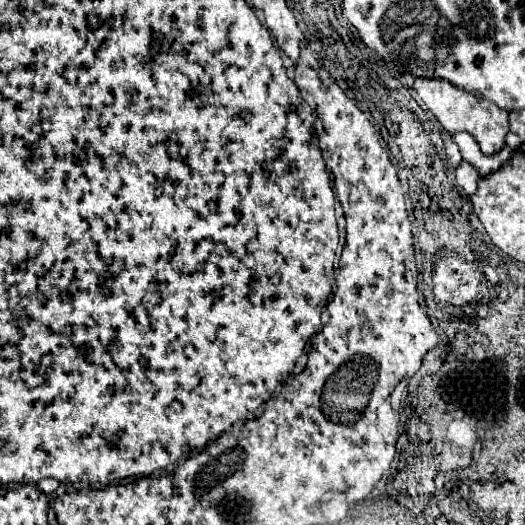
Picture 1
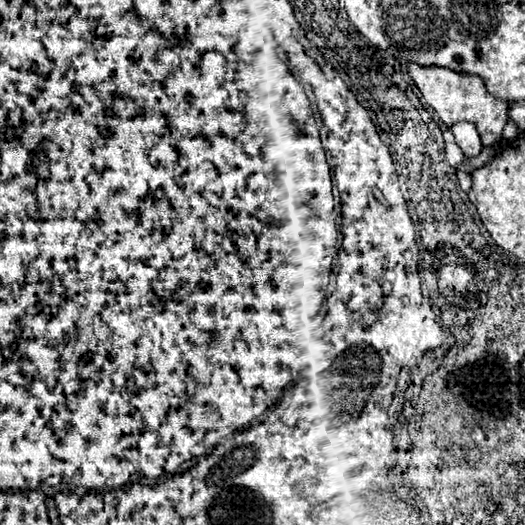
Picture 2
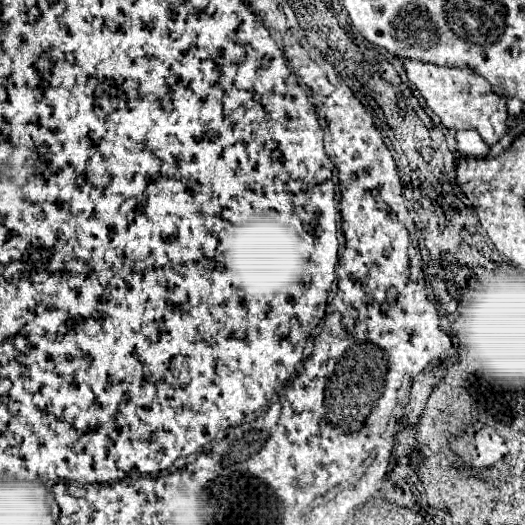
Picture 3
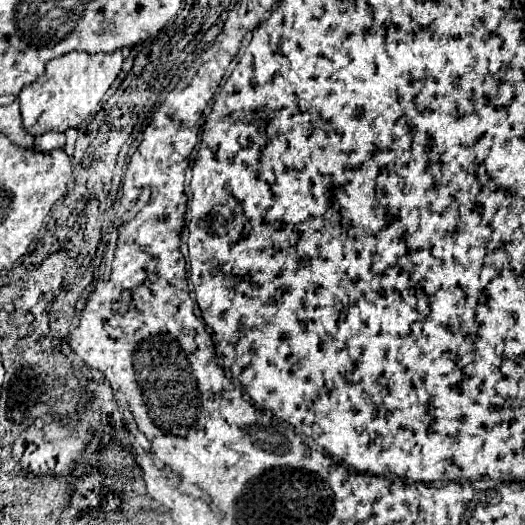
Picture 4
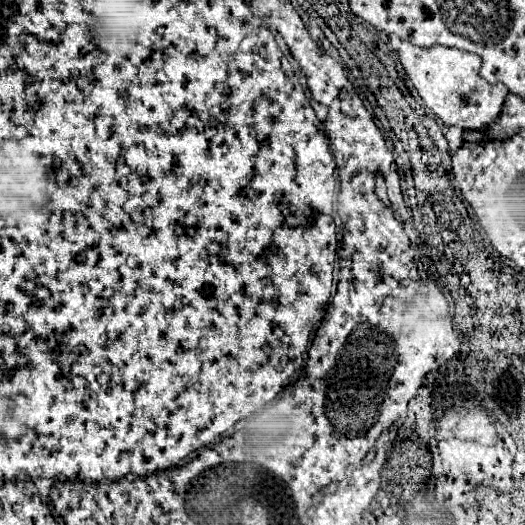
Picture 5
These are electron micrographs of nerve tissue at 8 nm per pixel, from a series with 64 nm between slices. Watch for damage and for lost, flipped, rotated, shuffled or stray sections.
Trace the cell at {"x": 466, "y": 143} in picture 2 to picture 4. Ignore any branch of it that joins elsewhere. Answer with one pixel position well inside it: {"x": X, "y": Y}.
{"x": 53, "y": 141}

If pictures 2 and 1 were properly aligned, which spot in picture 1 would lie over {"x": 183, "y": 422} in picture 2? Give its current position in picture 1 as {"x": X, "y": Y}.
{"x": 181, "y": 416}

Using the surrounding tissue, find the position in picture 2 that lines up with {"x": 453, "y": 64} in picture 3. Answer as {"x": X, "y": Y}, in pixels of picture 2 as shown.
{"x": 451, "y": 58}

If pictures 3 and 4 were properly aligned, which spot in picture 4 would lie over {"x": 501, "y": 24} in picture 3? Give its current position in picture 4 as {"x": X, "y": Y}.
{"x": 23, "y": 24}

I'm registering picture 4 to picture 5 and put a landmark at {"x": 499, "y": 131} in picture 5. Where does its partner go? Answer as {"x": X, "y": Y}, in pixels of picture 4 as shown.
{"x": 25, "y": 131}

